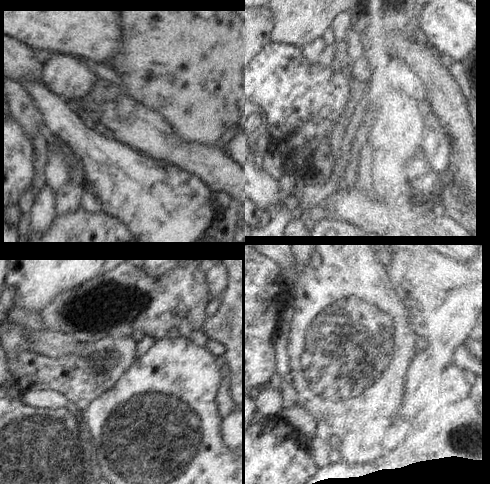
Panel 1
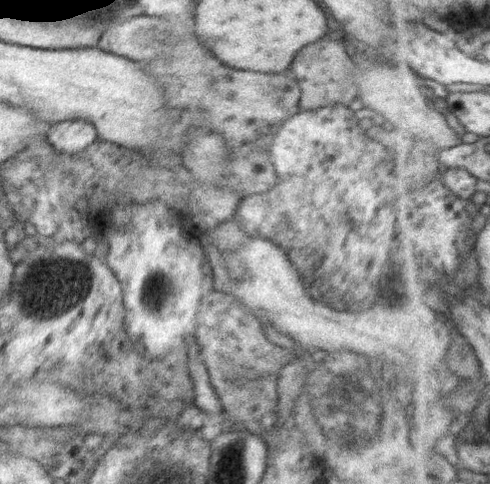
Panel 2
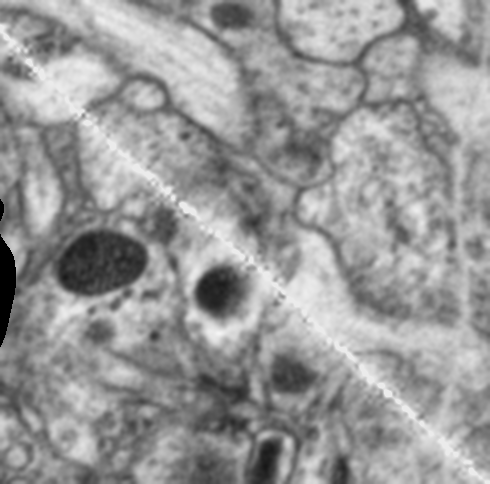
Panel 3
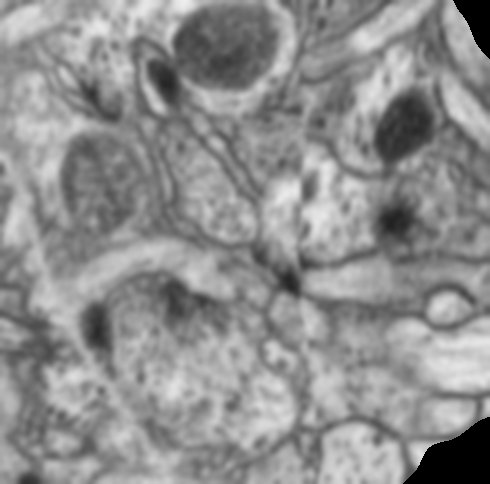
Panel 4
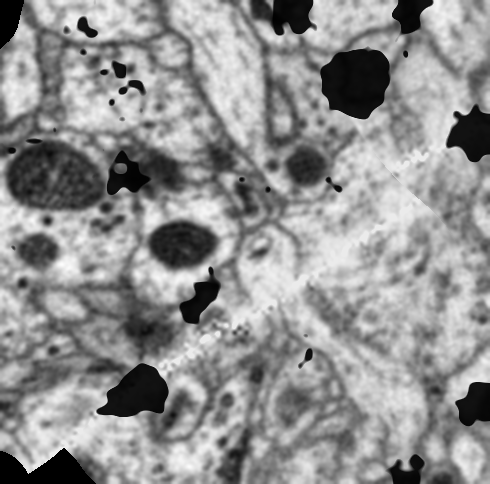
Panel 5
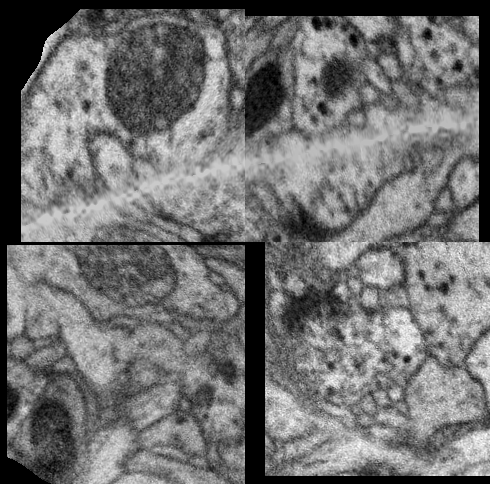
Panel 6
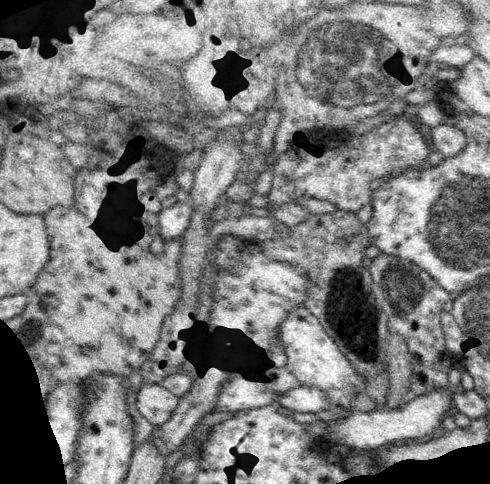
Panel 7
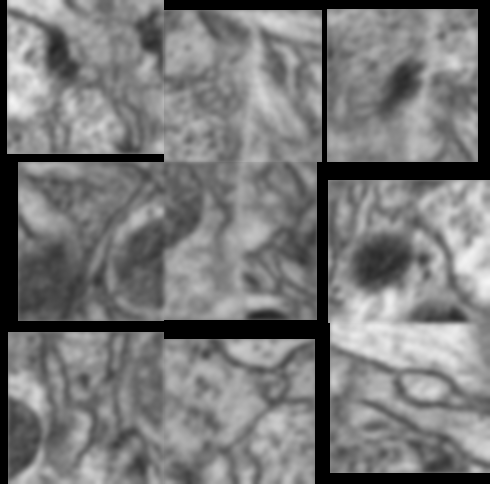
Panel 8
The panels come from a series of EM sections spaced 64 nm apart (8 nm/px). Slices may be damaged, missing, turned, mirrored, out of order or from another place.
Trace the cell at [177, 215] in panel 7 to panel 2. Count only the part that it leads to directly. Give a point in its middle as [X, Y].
[202, 156]

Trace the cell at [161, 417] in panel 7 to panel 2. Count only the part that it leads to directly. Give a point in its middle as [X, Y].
[74, 137]

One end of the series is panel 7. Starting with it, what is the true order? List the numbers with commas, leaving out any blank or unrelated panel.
7, 1, 6, 8, 4, 2, 3, 5

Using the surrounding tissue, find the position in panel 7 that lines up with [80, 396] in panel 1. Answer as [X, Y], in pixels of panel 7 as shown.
[438, 298]

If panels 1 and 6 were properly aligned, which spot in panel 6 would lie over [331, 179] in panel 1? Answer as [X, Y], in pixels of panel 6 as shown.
[278, 334]

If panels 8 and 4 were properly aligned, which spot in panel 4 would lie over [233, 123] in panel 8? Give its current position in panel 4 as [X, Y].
[174, 451]

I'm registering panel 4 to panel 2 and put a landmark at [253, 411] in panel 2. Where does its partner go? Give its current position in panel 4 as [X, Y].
[180, 147]

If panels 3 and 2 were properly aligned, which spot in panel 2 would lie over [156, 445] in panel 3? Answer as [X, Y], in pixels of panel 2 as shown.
[107, 475]

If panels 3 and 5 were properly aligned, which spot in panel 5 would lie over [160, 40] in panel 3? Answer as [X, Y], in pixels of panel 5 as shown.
[200, 4]

